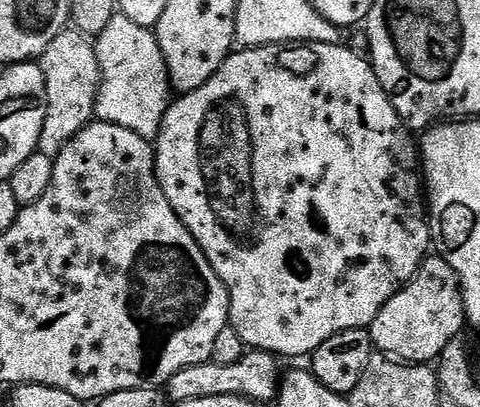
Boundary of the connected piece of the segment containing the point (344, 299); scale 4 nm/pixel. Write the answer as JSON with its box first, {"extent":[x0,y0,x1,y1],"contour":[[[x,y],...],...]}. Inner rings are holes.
{"extent":[153,42,432,360],"contour":[[[295,42],[284,46],[251,46],[249,48],[239,49],[237,52],[231,53],[230,57],[226,59],[226,63],[203,86],[196,88],[191,94],[183,94],[175,97],[171,101],[158,129],[157,139],[153,143],[154,171],[160,180],[160,188],[164,188],[164,196],[168,196],[168,204],[172,204],[172,208],[176,212],[176,216],[180,216],[184,228],[188,228],[188,232],[192,232],[196,244],[200,244],[204,256],[212,264],[212,268],[218,273],[220,280],[230,292],[229,325],[233,326],[236,332],[240,332],[240,340],[244,340],[247,348],[263,350],[282,360],[285,360],[285,358],[302,357],[302,359],[305,359],[307,356],[313,354],[316,348],[320,348],[320,344],[324,344],[324,340],[329,340],[332,336],[336,336],[336,332],[364,330],[370,327],[376,320],[380,308],[384,308],[384,304],[388,304],[390,297],[398,290],[401,290],[406,283],[413,280],[414,273],[421,268],[422,262],[427,258],[428,251],[432,246],[430,241],[428,206],[424,201],[424,178],[420,173],[419,147],[416,145],[415,139],[414,142],[410,139],[412,137],[411,131],[403,124],[400,116],[396,112],[396,108],[390,103],[390,97],[384,92],[384,88],[376,76],[373,65],[363,55],[362,58],[356,51],[349,50],[346,44]]]}

